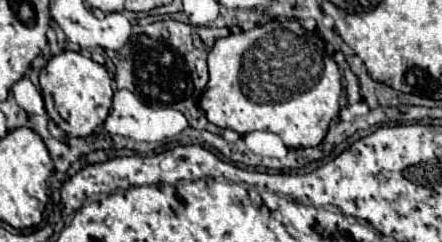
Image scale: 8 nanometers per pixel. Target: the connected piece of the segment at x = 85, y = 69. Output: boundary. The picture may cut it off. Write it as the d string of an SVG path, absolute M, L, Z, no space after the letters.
M62 52L52 56L40 70L40 88L48 114L70 136L88 136L100 128L112 108L112 78L108 70L80 52Z

